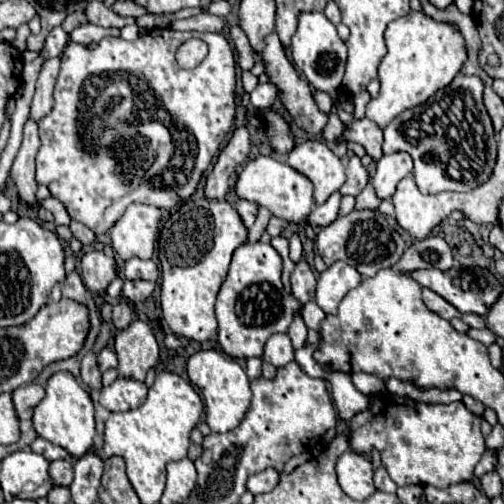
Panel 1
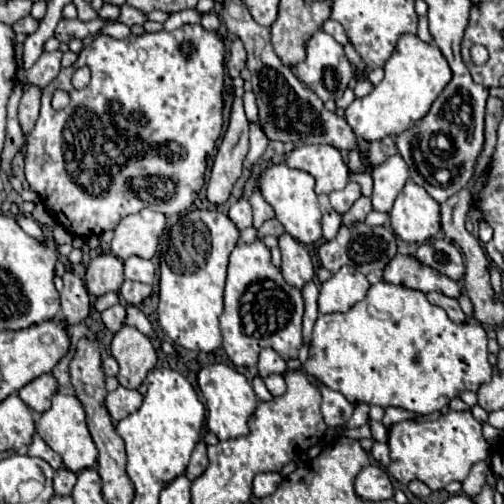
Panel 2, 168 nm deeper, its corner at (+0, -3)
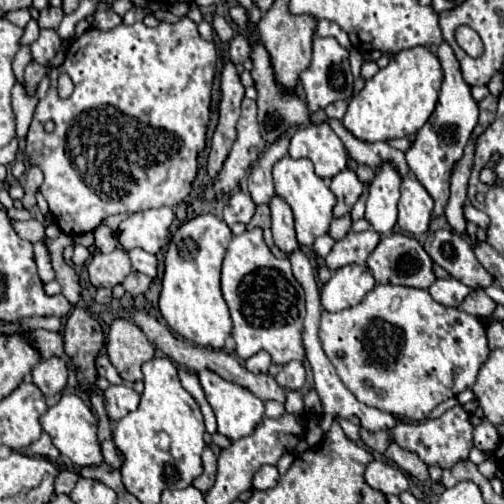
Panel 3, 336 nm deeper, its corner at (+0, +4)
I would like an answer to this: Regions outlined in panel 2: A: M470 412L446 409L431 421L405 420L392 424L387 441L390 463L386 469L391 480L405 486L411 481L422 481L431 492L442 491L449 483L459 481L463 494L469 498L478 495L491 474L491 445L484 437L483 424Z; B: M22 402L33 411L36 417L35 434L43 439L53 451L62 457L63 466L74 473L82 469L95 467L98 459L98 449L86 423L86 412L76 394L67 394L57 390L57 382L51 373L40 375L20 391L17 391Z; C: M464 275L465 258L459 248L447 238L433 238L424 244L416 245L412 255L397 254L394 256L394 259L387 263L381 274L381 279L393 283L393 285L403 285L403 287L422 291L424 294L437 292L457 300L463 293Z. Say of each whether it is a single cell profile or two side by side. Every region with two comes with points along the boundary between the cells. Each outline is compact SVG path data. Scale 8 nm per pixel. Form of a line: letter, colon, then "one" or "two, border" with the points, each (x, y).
A: two, border (488, 462), (484, 460), (477, 462), (469, 470), (463, 482)
B: two, border (57, 390), (52, 395), (49, 407), (37, 415)
C: two, border (412, 255), (419, 262), (425, 263), (435, 270), (461, 282)

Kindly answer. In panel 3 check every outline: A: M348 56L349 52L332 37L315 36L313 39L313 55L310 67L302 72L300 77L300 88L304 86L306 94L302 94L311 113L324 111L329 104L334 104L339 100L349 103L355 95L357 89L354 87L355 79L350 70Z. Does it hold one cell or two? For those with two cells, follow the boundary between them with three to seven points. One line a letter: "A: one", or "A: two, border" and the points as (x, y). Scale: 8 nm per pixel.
A: one

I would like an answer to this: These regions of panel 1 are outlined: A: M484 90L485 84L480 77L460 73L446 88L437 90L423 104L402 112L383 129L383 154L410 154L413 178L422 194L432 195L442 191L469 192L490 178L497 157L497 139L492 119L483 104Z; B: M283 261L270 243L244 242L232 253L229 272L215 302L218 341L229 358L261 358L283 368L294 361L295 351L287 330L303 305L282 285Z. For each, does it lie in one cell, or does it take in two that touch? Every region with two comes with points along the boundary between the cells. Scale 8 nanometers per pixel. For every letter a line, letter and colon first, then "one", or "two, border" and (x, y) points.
A: one
B: two, border (286, 333), (274, 333), (265, 342), (261, 357)

